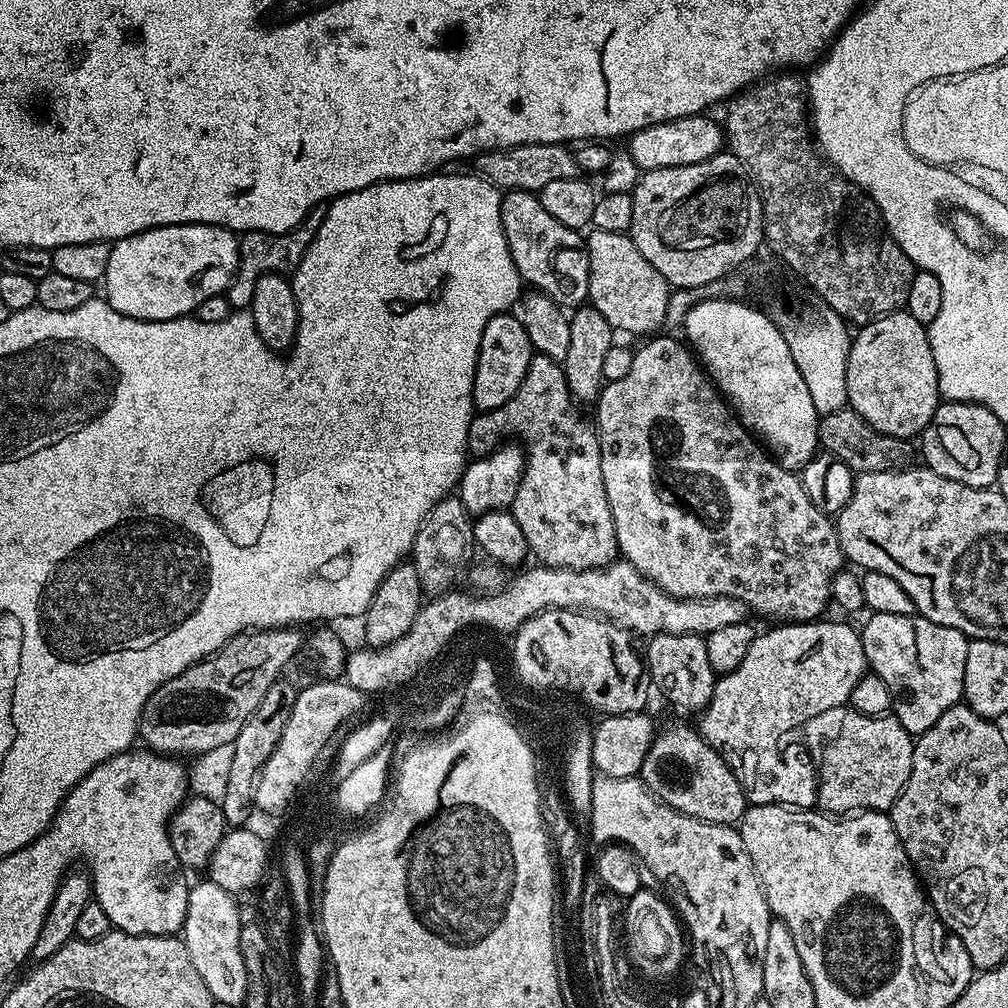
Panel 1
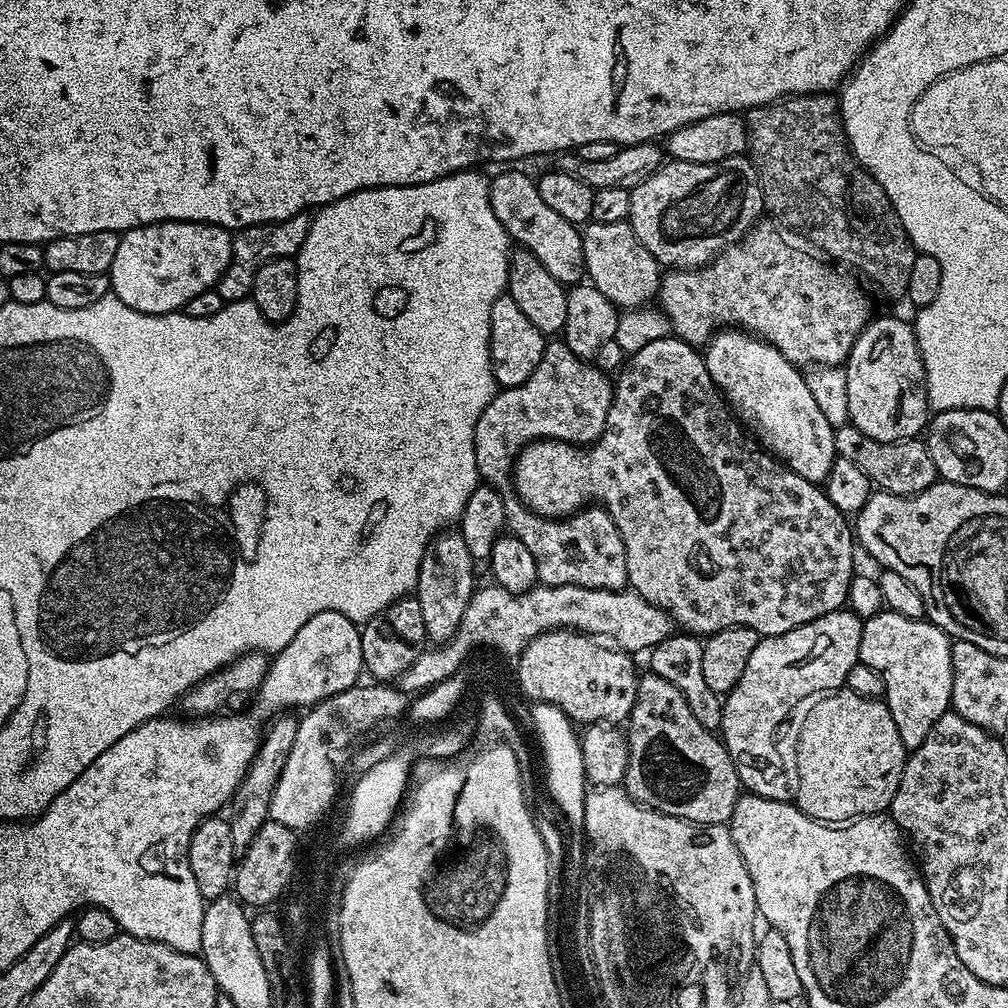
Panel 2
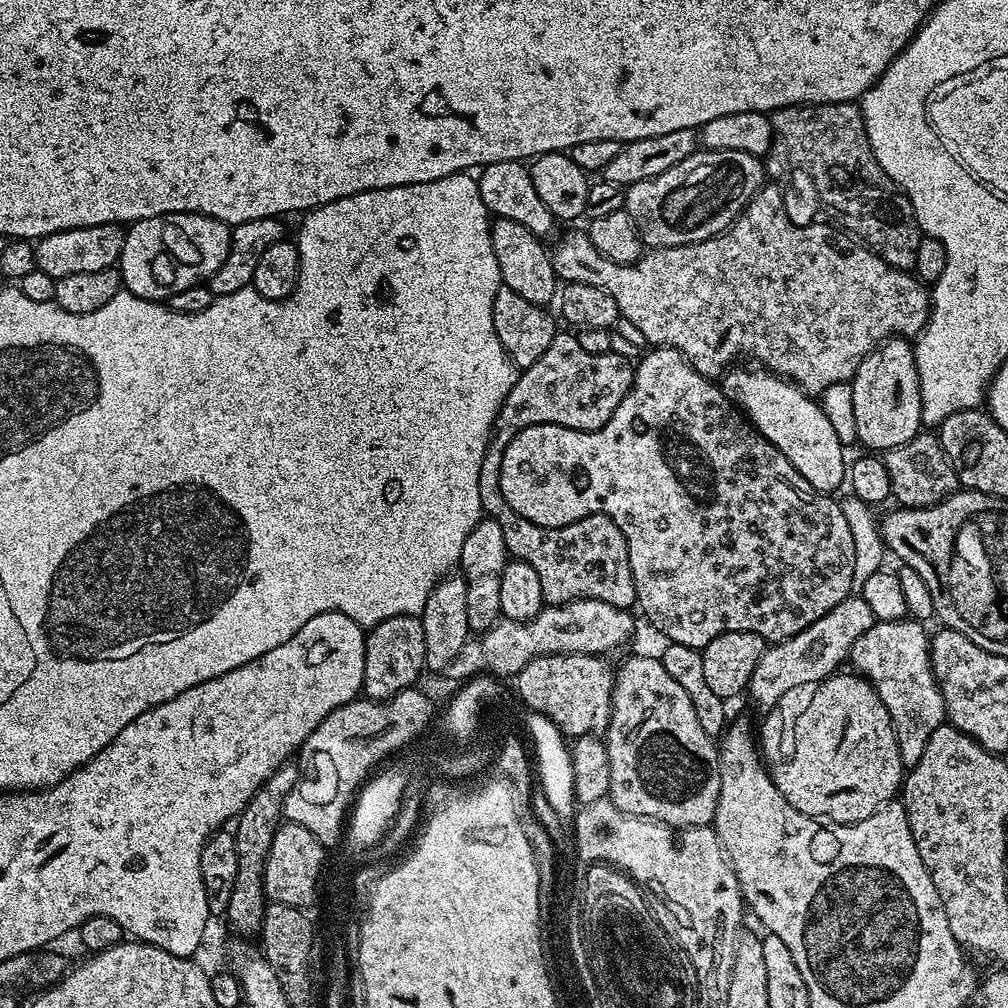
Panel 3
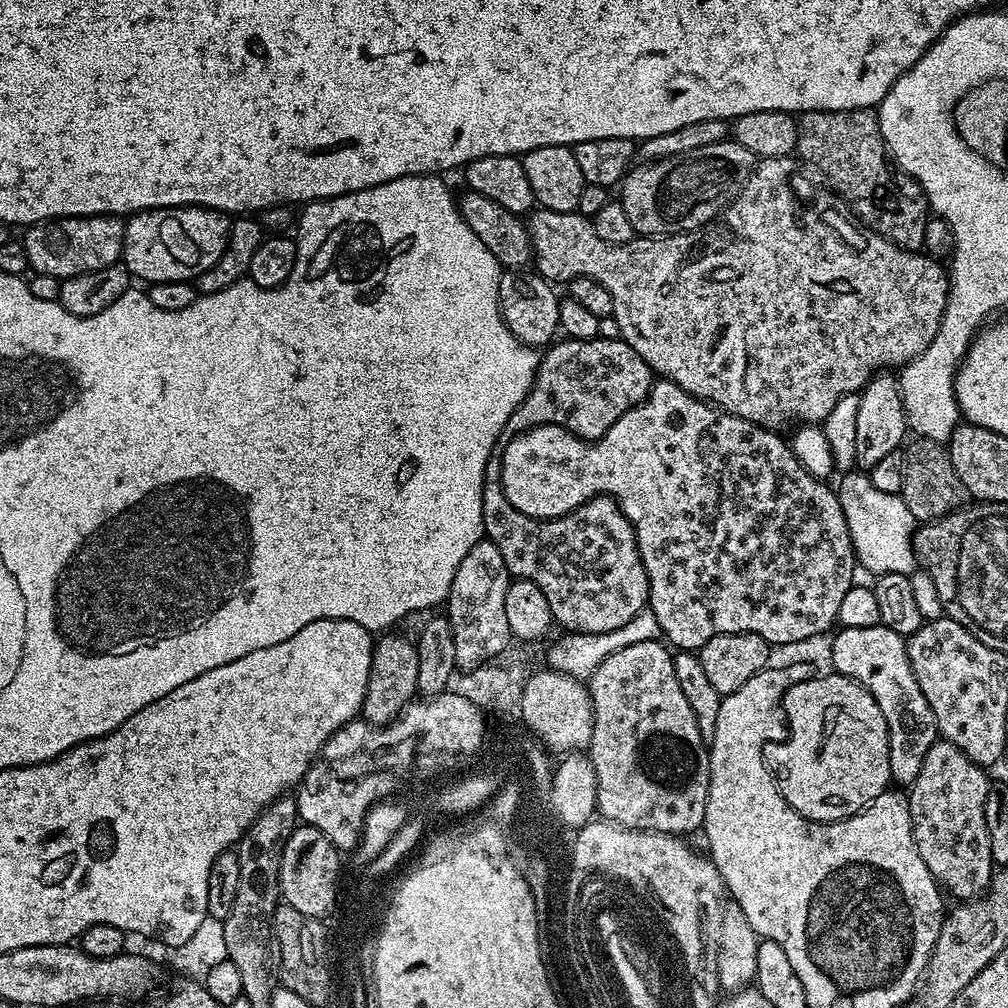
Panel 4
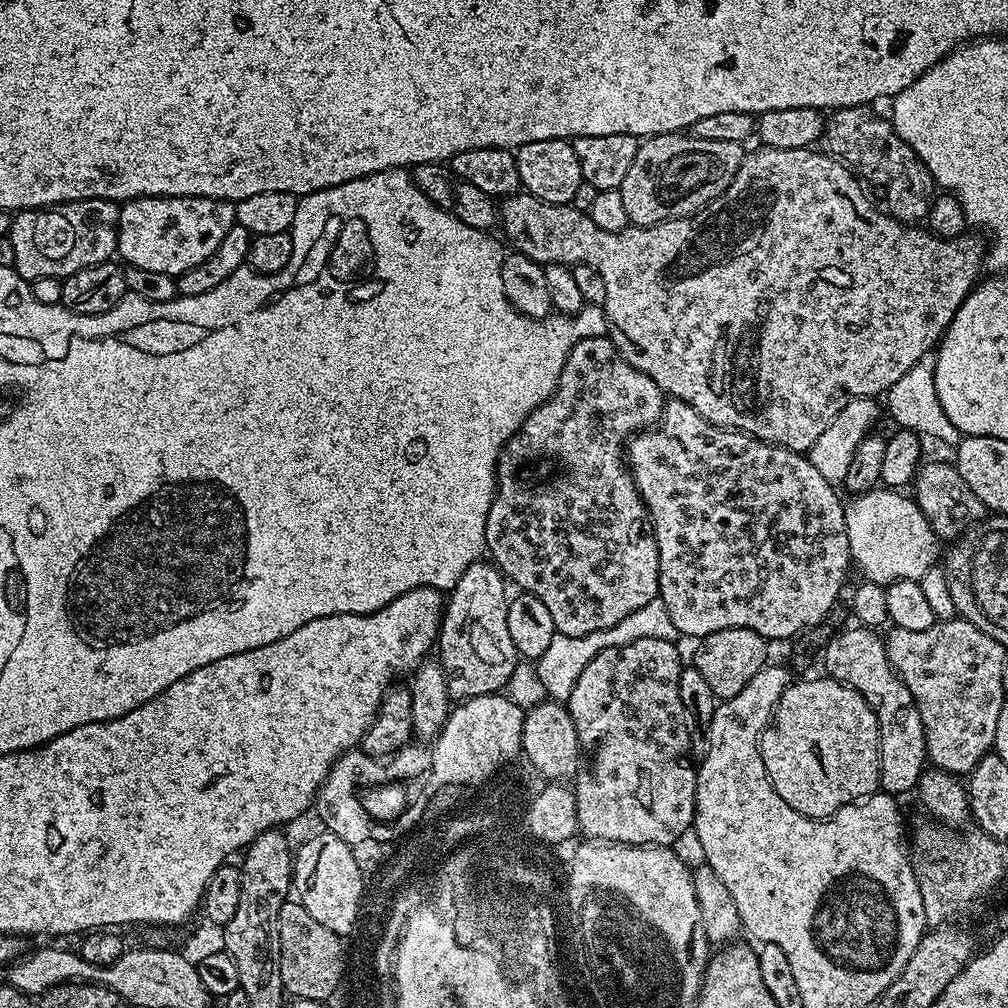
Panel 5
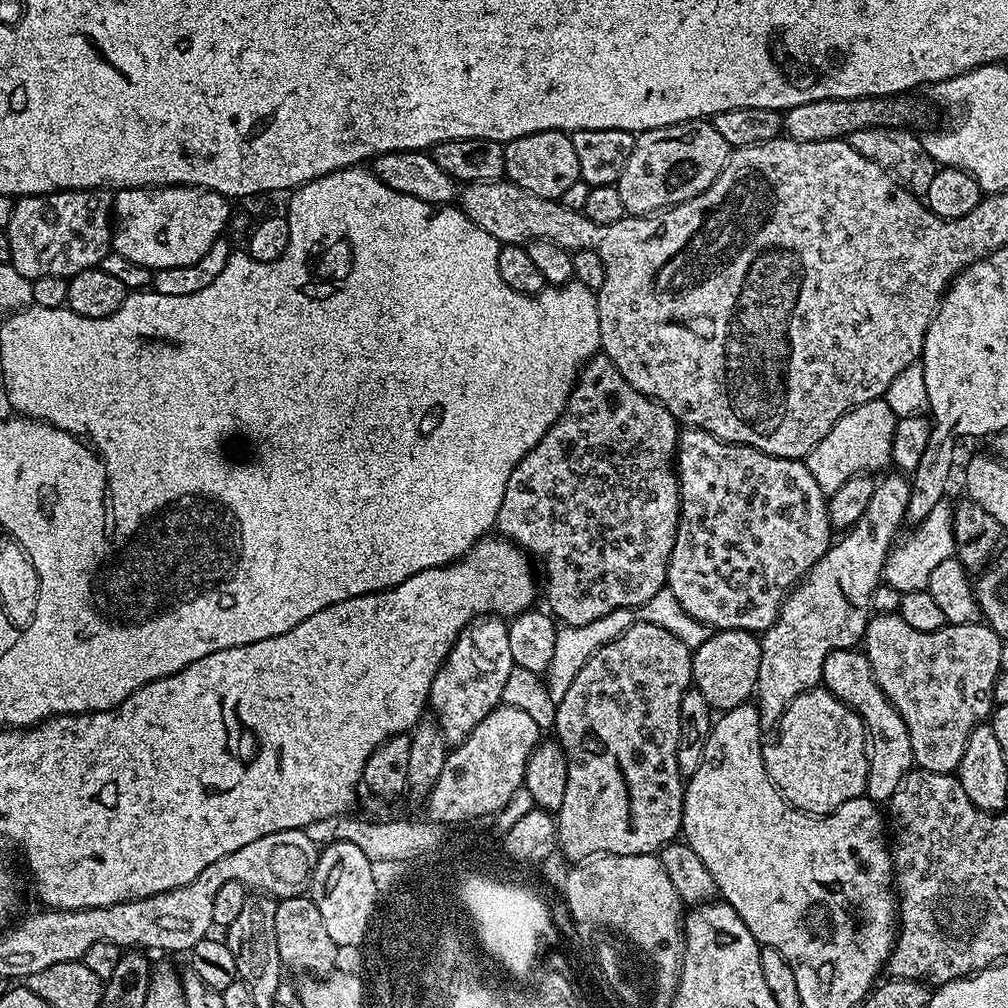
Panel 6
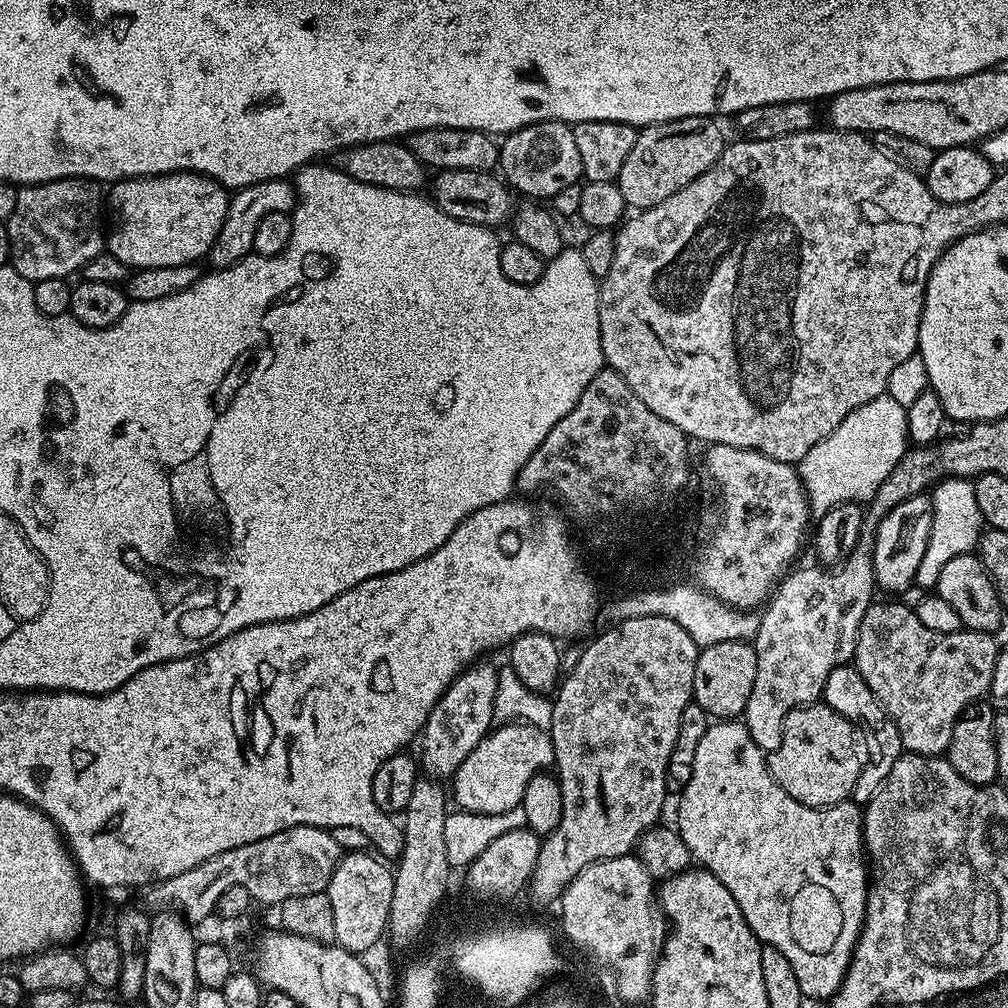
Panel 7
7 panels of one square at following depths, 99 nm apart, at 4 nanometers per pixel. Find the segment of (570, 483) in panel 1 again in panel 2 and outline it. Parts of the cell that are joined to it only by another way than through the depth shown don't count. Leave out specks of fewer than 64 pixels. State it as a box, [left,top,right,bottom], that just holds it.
[474,338,629,592]

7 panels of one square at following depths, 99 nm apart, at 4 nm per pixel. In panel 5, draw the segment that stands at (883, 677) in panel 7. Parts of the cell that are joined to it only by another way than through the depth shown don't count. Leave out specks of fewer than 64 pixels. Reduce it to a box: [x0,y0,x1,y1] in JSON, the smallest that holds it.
[884,618,1006,777]

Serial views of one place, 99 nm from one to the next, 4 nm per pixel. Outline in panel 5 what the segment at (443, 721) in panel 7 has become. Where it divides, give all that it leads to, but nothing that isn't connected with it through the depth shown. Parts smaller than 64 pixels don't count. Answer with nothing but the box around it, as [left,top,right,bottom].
[436,560,518,701]

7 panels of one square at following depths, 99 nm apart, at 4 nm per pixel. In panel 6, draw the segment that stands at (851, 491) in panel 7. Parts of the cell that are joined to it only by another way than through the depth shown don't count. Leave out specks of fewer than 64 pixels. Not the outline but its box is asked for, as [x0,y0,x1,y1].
[806,398,897,494]

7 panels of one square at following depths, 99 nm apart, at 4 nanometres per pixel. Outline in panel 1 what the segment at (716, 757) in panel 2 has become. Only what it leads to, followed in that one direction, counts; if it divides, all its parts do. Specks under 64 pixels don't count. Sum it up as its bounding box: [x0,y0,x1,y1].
[638,724,746,826]

